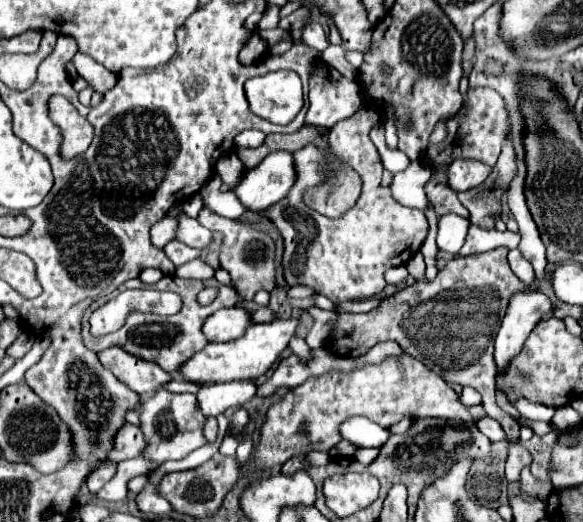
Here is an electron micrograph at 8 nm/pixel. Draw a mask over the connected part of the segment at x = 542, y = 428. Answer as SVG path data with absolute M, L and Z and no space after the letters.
M513 417L513 419L515 419L520 426L529 427L533 429L535 433L539 433L539 435L547 435L547 433L551 433L551 431L553 431L551 423L541 423L541 421L530 420L524 417Z

